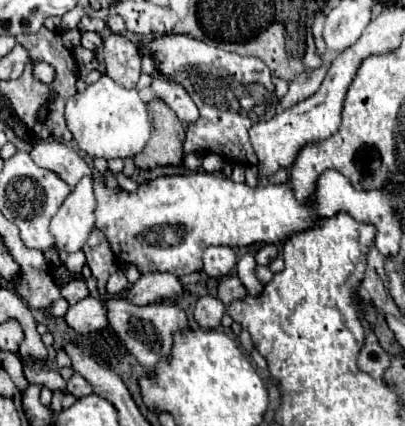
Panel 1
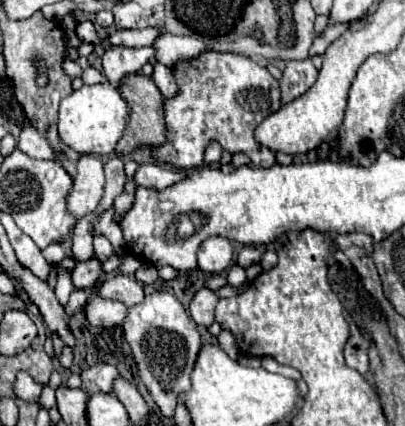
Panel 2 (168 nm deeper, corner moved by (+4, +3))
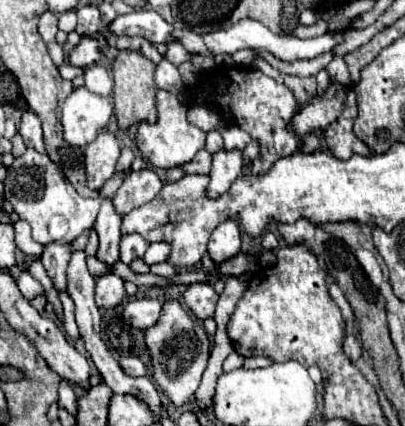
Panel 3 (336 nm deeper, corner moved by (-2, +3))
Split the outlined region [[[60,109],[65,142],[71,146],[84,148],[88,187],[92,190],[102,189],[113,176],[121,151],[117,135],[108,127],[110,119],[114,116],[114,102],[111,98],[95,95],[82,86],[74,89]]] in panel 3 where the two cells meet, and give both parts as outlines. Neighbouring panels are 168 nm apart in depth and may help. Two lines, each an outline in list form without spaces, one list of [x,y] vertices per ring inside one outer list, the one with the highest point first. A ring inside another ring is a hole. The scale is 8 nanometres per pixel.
[[[84,86],[74,89],[60,109],[65,142],[79,148],[87,147],[114,116],[111,98],[95,95]]]
[[[103,127],[97,137],[84,147],[87,185],[90,189],[102,189],[113,176],[121,151],[119,145],[117,135],[109,127]]]

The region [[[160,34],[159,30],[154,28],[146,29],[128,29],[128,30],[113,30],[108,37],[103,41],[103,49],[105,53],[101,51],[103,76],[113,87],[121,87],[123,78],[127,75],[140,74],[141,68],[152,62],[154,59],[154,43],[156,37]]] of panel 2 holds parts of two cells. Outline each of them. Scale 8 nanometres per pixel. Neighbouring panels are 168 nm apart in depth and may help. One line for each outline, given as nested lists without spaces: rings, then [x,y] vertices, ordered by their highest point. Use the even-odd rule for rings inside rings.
[[[154,28],[146,29],[128,29],[128,30],[113,30],[108,37],[103,41],[103,47],[113,45],[126,45],[126,47],[144,47],[152,46],[156,37],[160,34],[159,30]]]
[[[113,45],[103,47],[101,51],[103,76],[113,87],[121,87],[123,78],[127,75],[140,74],[141,68],[154,59],[154,47],[126,47]]]

